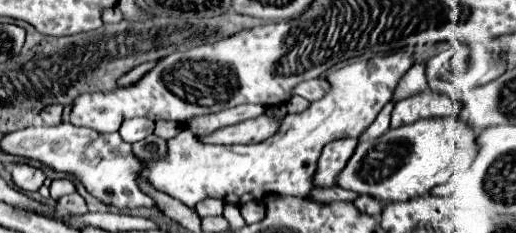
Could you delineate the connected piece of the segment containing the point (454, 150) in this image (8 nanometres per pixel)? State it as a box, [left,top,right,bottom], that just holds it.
[337,117,477,203]

